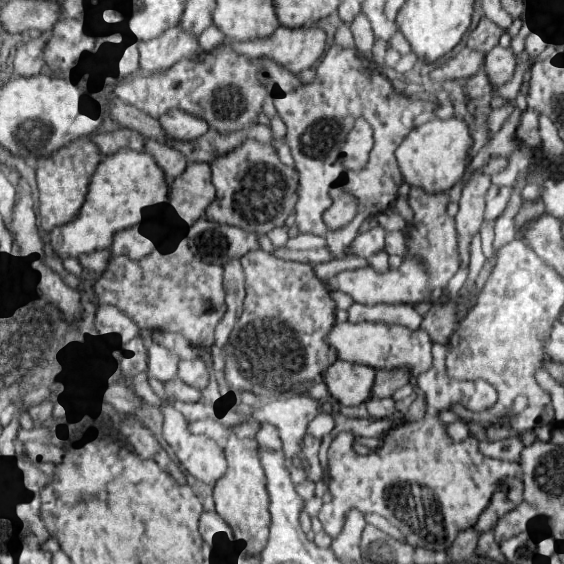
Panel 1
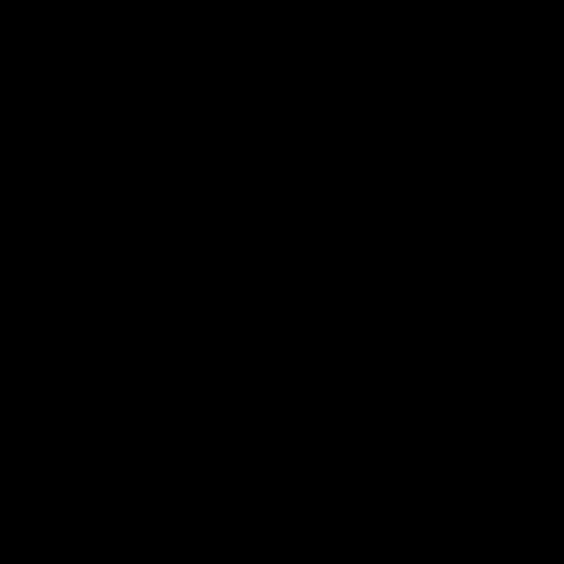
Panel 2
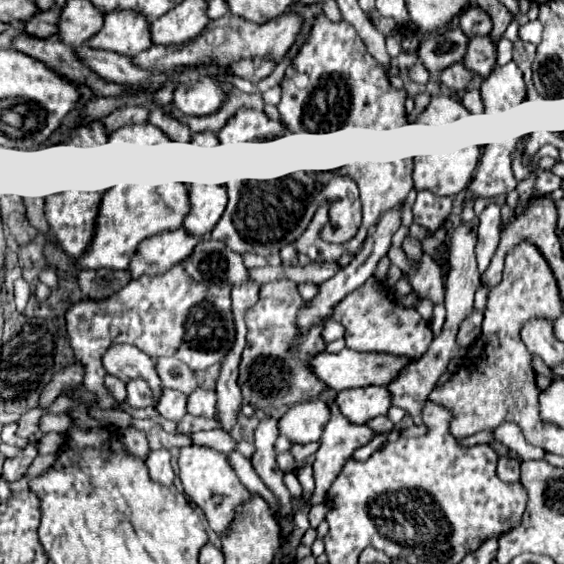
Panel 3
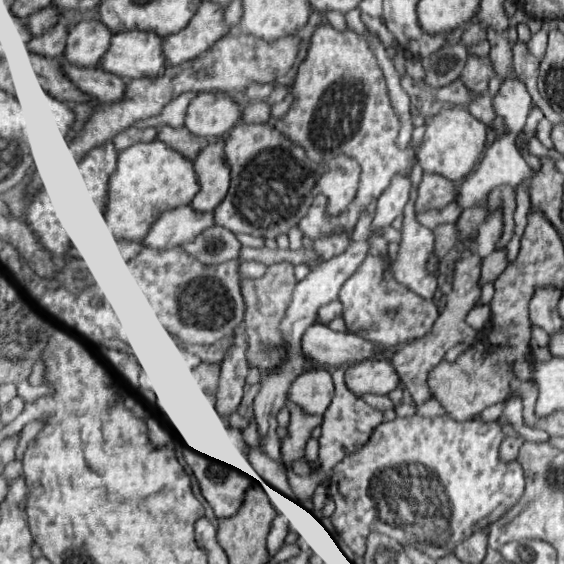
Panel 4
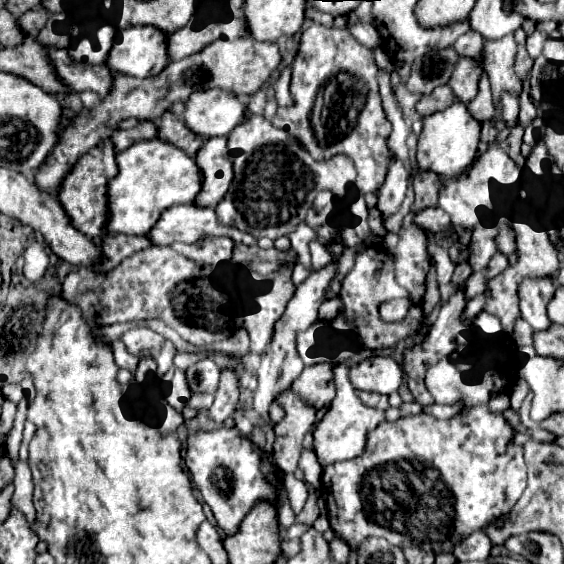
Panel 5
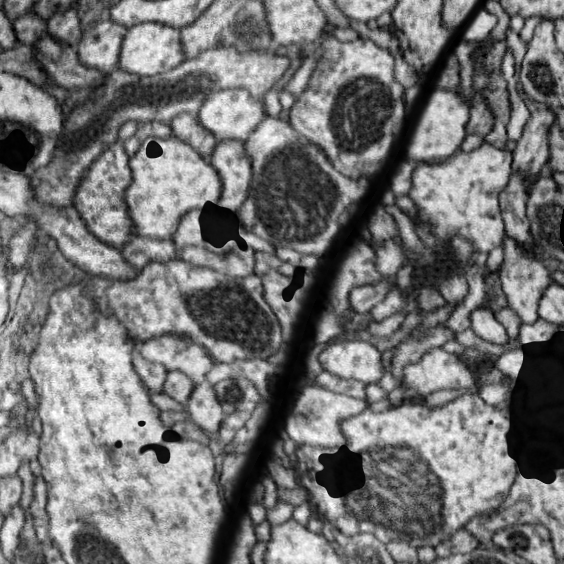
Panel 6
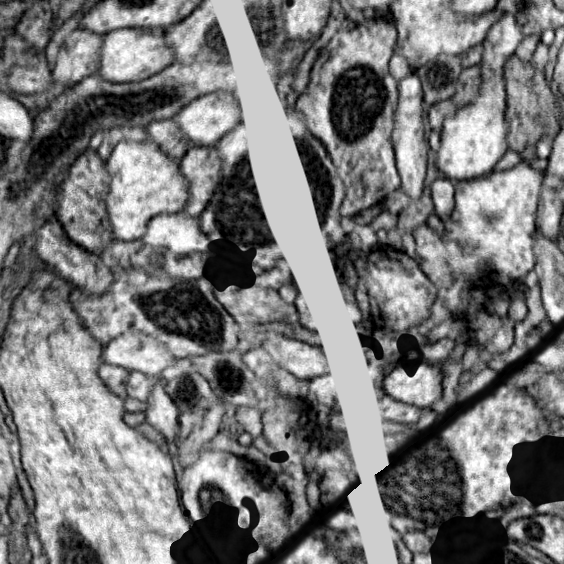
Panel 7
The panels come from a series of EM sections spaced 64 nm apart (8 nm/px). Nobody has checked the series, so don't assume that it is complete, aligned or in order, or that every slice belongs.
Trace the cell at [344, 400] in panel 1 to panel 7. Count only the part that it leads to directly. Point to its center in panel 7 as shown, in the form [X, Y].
[421, 385]

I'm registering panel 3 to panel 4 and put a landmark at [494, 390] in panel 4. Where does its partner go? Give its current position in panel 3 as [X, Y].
[493, 410]

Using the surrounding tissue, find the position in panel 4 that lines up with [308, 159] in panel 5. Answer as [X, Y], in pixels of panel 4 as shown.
[309, 160]

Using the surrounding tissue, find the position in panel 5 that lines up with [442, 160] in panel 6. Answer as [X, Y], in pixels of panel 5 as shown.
[462, 169]

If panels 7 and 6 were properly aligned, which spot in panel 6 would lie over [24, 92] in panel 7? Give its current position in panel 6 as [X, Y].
[55, 84]

